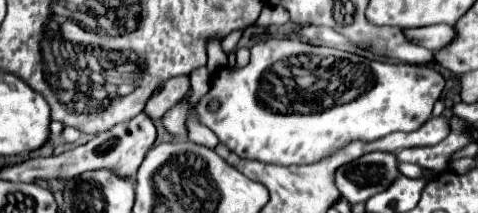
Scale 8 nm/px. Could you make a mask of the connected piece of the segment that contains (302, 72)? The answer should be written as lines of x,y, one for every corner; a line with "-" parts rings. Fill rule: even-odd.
273,37
251,47
251,61
245,67
219,69
211,79
211,89
197,105
189,105
189,95
185,95
161,117
161,123
171,135
179,137
187,135
187,119
197,115
199,123
207,125
223,145
243,159
275,165
311,165
331,157
351,141
367,143
395,131
411,133
419,129
431,117
433,105
441,97
443,87
443,75
427,65
375,61
357,53
309,45
301,39
-
213,99
221,103
215,113
207,109

